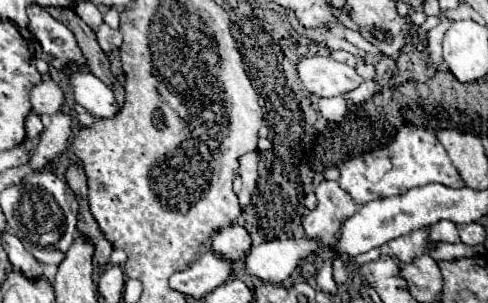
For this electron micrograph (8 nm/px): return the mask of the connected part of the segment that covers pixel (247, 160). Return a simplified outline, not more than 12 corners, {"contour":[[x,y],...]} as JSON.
{"contour":[[257,152],[239,156],[239,174],[243,188],[239,194],[241,208],[257,182]]}

